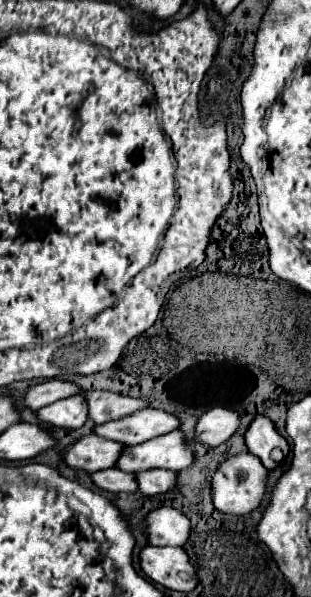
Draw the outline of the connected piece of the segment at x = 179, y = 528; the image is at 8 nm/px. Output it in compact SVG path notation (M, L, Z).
M158 507L146 515L150 545L184 545L190 535L190 521L174 507Z

